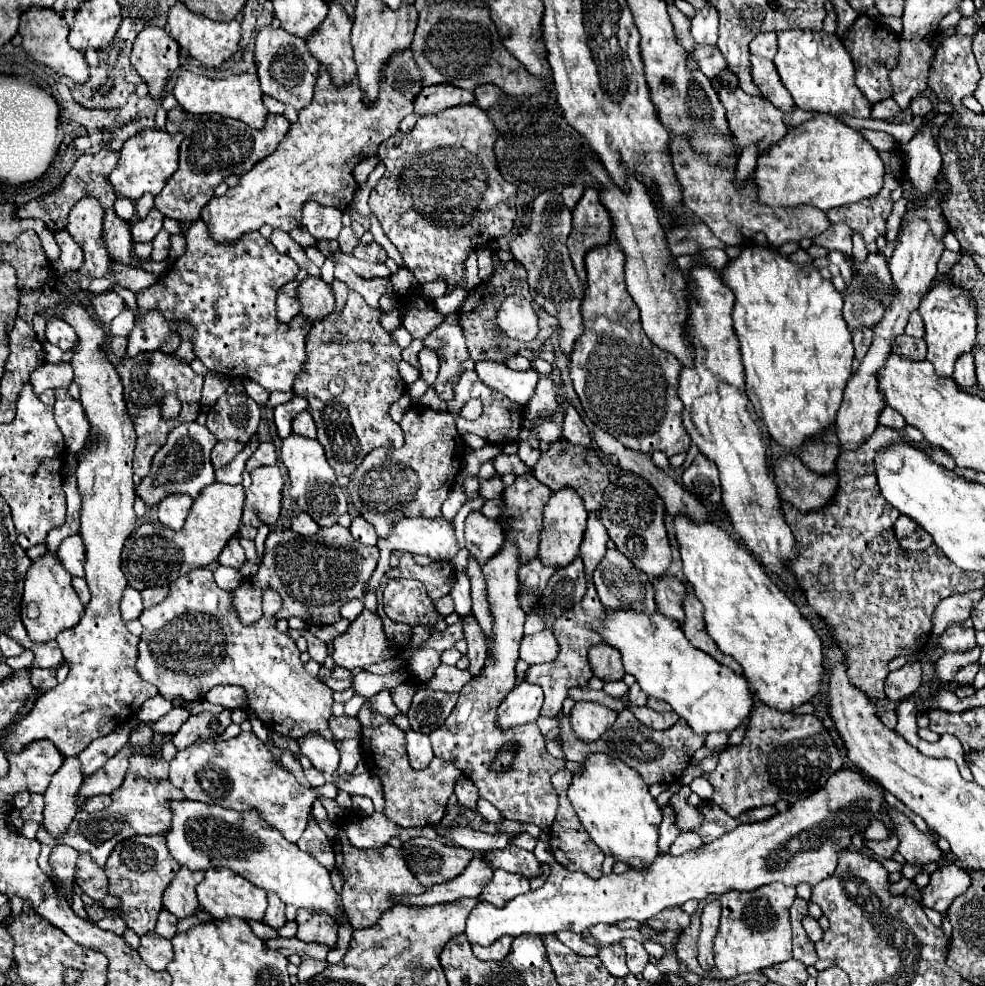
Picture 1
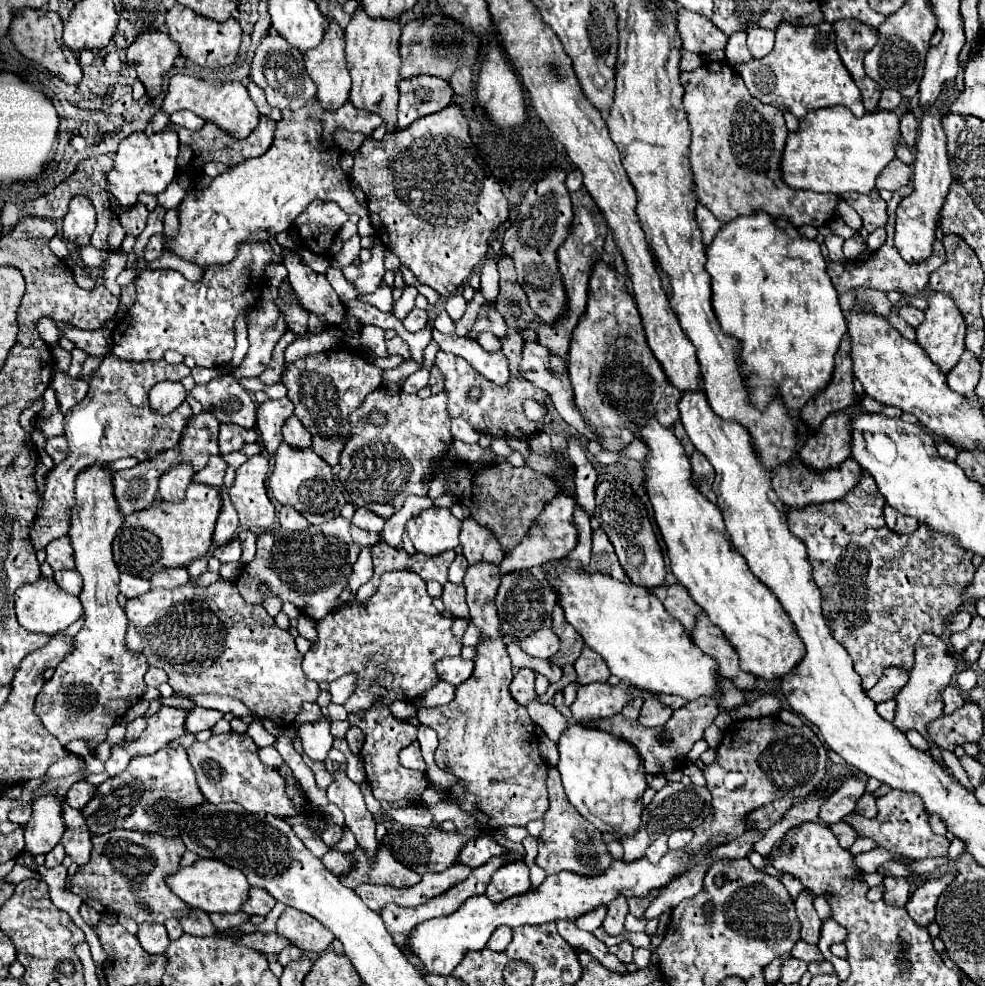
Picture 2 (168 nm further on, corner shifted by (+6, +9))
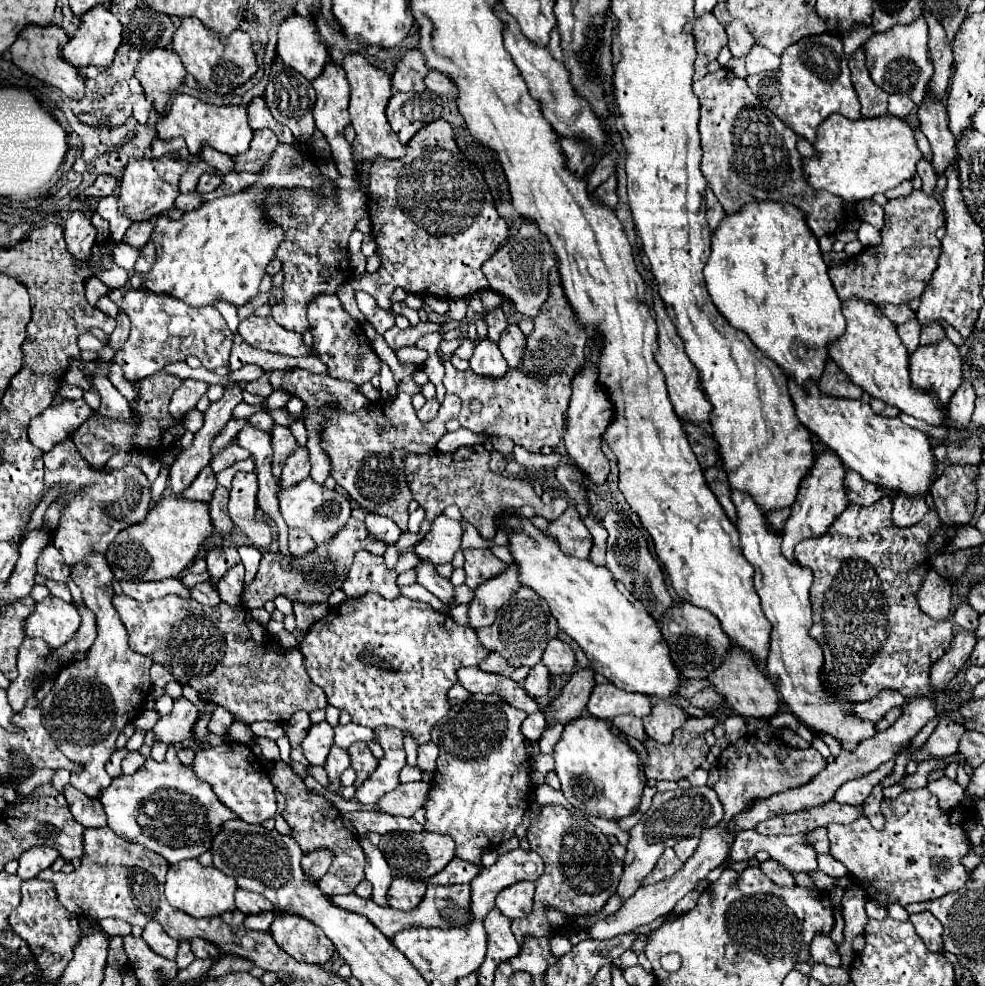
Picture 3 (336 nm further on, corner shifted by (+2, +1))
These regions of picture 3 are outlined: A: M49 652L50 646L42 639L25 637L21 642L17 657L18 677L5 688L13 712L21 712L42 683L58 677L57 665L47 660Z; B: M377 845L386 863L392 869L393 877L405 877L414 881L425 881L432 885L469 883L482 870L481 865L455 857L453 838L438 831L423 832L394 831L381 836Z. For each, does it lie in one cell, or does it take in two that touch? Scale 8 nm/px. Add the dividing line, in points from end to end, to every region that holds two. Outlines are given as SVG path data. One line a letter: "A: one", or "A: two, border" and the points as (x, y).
A: one
B: two, border (455, 857), (440, 871), (425, 881)

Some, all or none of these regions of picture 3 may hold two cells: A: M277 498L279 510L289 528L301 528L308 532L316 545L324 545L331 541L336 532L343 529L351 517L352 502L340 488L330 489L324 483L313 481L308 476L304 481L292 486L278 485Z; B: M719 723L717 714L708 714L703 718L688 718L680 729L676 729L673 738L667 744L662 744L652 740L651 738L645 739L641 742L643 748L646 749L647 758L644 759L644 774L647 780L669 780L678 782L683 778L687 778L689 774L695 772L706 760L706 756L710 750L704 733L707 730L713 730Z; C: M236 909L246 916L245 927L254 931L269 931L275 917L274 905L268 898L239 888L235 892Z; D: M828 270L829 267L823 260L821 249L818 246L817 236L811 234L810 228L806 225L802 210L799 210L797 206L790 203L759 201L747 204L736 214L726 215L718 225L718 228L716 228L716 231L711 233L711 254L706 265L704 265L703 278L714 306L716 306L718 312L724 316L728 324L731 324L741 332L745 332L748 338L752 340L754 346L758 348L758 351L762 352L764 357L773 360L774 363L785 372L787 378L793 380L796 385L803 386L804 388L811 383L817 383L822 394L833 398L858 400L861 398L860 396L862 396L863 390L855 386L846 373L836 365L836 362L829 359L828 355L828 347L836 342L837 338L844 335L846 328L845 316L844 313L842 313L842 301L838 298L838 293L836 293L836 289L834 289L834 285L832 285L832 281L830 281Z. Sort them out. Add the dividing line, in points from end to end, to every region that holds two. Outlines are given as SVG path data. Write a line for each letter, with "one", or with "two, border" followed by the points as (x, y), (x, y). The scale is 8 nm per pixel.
A: one
B: one
C: two, border (273, 910), (260, 911), (246, 916)
D: two, border (829, 359), (825, 363), (823, 373), (816, 382)

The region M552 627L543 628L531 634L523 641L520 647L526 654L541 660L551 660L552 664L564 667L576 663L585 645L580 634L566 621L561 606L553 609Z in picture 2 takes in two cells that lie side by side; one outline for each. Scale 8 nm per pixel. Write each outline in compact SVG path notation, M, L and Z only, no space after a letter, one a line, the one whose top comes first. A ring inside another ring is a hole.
M557 605L555 609L553 609L552 618L551 629L555 632L556 636L558 636L560 648L556 655L550 660L552 664L556 664L556 666L561 668L567 664L574 665L585 645L582 637L580 637L580 634L576 633L576 629L566 621L566 617L560 605Z
M551 628L540 629L519 644L526 654L541 660L550 660L560 648L558 636Z

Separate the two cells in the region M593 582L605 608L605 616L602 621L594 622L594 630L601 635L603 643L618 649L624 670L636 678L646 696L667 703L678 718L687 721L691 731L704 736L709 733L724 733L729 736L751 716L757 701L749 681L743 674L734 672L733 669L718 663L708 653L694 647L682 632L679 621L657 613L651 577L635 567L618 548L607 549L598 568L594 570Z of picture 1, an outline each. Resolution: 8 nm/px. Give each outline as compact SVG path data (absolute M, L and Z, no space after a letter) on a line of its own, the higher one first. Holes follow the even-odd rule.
M618 548L607 549L606 555L594 570L593 582L602 606L608 611L633 610L652 616L657 612L655 591L651 577L634 566Z
M628 609L614 612L605 610L603 620L594 622L593 627L601 635L603 643L618 649L624 670L636 678L636 682L645 691L646 696L655 697L667 703L678 718L687 721L695 734L706 736L709 733L724 733L729 736L751 716L755 709L757 703L755 694L743 674L734 672L733 669L718 663L708 653L694 647L687 635L682 632L679 621L657 612L649 616Z

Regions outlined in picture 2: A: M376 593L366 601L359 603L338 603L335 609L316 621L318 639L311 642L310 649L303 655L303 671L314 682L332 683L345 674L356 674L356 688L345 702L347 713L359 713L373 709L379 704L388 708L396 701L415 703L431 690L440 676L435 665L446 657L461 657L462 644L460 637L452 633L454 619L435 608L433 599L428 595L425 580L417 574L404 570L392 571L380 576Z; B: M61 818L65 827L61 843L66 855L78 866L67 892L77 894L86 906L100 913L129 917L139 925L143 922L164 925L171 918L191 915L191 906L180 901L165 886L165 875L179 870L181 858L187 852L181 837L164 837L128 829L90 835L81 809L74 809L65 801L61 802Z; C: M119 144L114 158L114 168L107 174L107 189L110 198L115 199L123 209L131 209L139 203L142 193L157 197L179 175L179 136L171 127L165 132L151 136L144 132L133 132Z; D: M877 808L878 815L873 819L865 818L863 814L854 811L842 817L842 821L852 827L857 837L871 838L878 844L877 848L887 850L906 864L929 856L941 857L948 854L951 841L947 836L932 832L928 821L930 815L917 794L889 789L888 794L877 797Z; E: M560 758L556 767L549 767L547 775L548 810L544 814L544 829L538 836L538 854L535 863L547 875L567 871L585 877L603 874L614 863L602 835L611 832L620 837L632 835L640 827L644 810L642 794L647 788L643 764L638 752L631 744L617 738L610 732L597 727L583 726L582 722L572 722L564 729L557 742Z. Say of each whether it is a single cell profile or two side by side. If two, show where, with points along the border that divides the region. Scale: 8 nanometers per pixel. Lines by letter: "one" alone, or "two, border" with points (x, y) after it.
A: one
B: two, border (91, 835), (88, 860), (78, 867)
C: one
D: one
E: two, border (555, 767), (569, 803), (602, 833)

